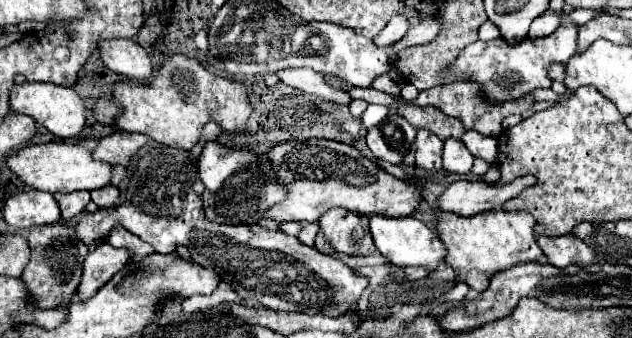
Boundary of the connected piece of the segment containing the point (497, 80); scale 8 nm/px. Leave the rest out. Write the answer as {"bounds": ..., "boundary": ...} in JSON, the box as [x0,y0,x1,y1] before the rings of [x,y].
{"bounds":[440,27,578,103],"boundary":[[[558,27],[552,35],[542,39],[530,39],[510,45],[502,37],[492,41],[476,41],[468,45],[460,55],[442,71],[440,83],[452,83],[452,81],[474,81],[480,85],[480,93],[486,101],[492,103],[506,103],[516,101],[530,91],[538,87],[550,87],[552,81],[548,79],[548,63],[550,59],[558,59],[560,63],[566,63],[576,53],[576,31],[578,27]]]}

